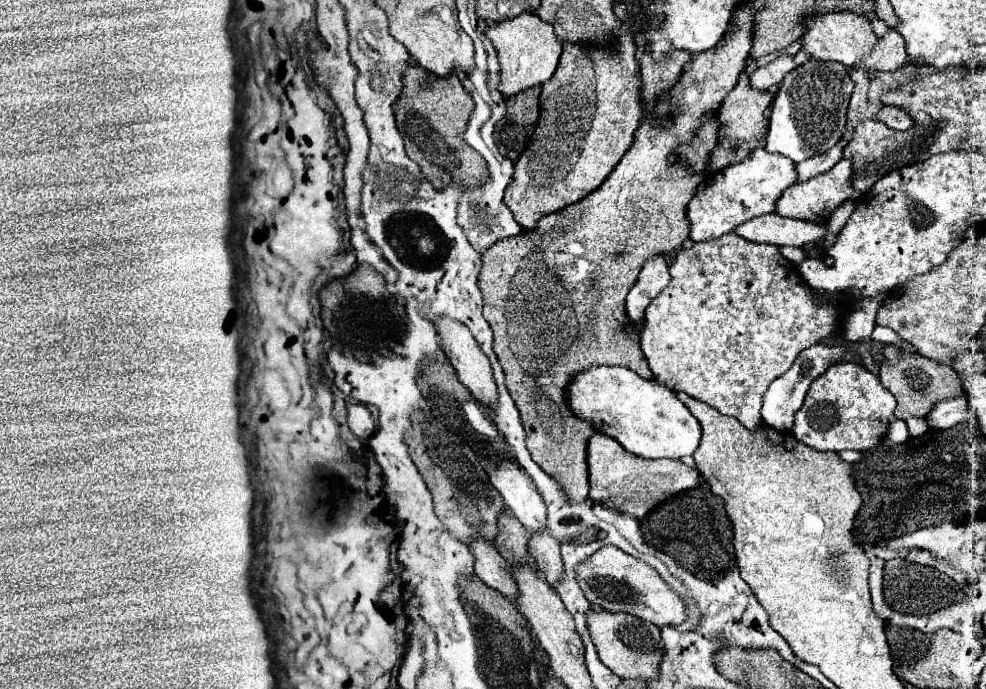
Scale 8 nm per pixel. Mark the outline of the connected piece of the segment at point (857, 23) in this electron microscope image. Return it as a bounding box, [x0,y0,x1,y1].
[801,12,877,68]

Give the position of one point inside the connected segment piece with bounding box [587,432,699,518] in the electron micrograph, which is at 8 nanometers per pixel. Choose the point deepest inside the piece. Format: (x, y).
(619, 480)

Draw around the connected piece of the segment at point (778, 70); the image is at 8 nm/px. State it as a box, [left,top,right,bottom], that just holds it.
[749,56,795,90]

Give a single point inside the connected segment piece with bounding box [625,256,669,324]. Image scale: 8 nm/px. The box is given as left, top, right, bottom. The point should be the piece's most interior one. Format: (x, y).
(654, 277)

